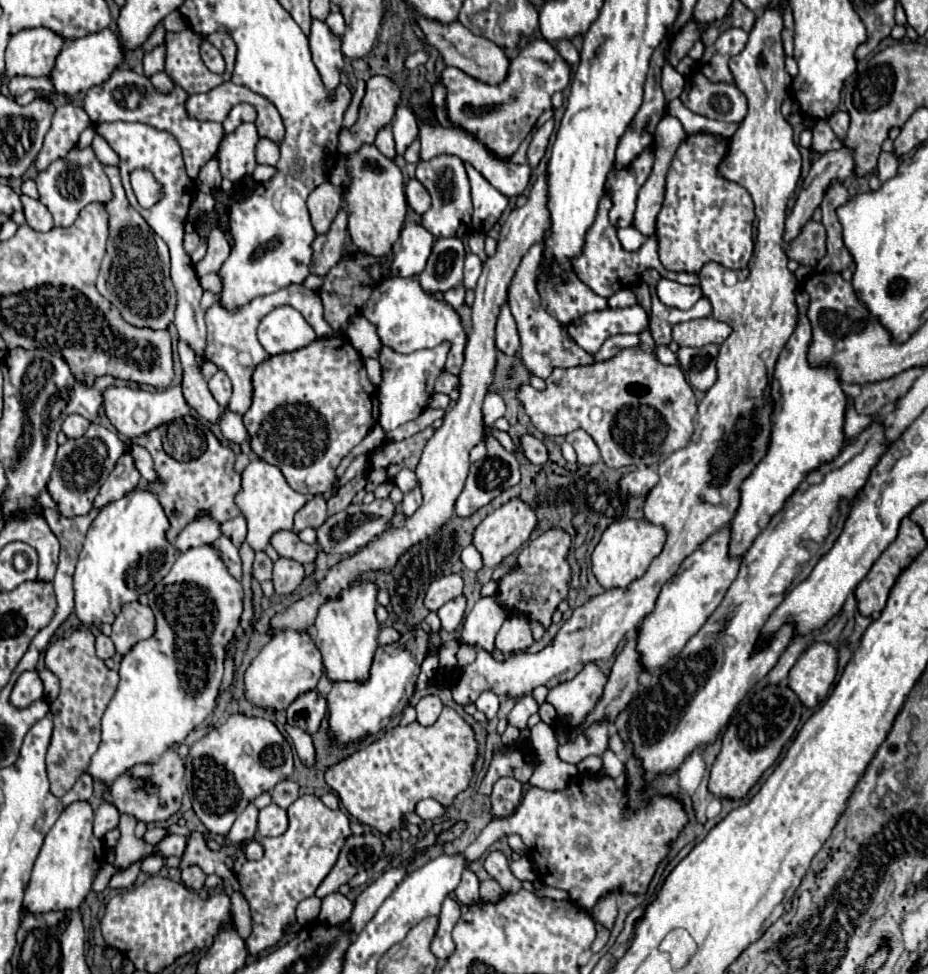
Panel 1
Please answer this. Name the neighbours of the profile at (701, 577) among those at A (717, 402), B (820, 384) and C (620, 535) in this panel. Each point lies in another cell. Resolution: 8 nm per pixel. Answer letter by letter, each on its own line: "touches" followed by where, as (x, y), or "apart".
A: touches (675, 573)
B: touches (728, 544)
C: apart

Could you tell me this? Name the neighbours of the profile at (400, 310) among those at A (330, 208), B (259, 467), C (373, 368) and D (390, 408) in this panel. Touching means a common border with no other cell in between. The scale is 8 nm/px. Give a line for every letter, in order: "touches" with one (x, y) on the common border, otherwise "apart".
A: apart
B: apart
C: apart
D: touches (447, 353)

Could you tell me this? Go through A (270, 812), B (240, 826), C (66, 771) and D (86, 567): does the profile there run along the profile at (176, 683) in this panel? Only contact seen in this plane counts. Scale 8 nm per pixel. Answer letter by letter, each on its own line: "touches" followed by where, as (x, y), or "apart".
A: apart
B: apart
C: touches (100, 722)
D: touches (165, 575)

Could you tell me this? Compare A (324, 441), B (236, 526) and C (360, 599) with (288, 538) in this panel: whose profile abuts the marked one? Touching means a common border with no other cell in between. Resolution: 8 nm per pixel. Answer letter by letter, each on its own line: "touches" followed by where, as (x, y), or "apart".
A: apart
B: apart
C: apart

